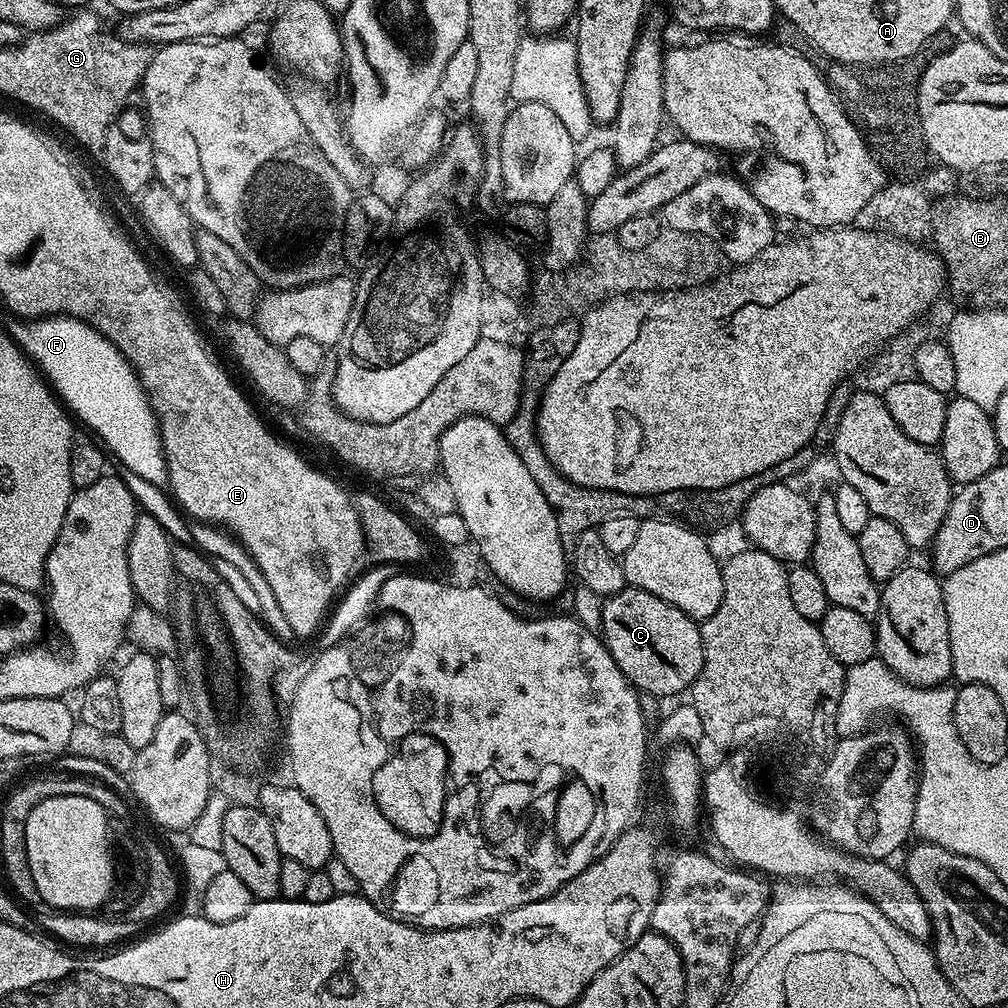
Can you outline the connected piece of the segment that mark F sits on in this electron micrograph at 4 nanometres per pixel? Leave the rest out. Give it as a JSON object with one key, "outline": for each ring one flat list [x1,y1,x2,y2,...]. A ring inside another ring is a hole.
{"outline":[[12,316,8,319,10,320,4,325,5,331,47,378,64,406,78,420,80,418,97,432,107,451,113,457,116,455,122,462,123,469,131,470,151,485,165,489,169,482,169,472,164,458,164,448,161,446,159,424,136,372,129,366,124,355,96,328,72,317,37,317,31,320]]}

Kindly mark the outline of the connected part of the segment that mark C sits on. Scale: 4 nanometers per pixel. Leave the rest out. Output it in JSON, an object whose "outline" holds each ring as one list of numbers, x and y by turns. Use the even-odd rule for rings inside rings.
{"outline":[[625,586,618,594,607,597,602,603,602,622,599,635,614,658,618,670,628,679,629,684,641,693,649,692,652,696,676,696,679,692,687,693,698,678,704,661,700,624,691,620,678,606,654,598,646,590]]}

